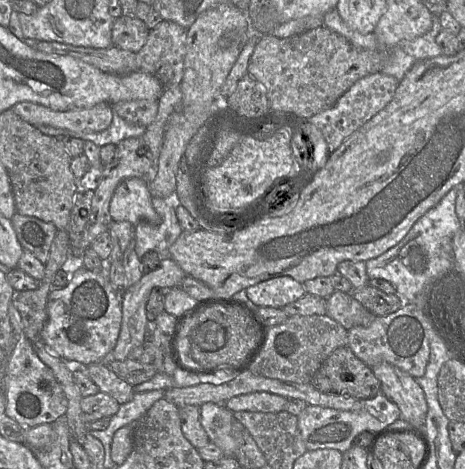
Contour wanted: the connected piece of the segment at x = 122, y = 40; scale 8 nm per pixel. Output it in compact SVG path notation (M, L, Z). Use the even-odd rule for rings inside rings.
M121 16L113 24L113 46L138 53L145 45L149 32L144 21L137 17Z

